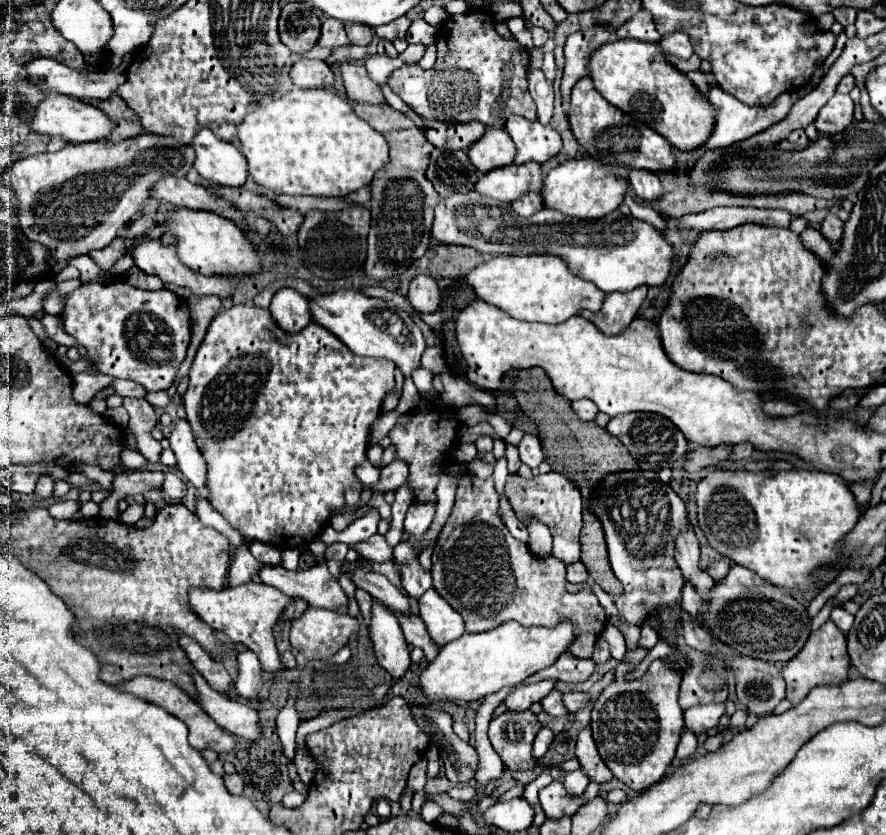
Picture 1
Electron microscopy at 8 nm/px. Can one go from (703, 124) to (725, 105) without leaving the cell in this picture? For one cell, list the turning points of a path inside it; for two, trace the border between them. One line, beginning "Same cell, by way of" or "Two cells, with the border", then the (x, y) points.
Two cells, with the border (673, 148), (685, 152), (693, 151), (705, 145), (710, 135), (714, 132), (716, 112), (714, 106), (709, 102), (707, 95)

